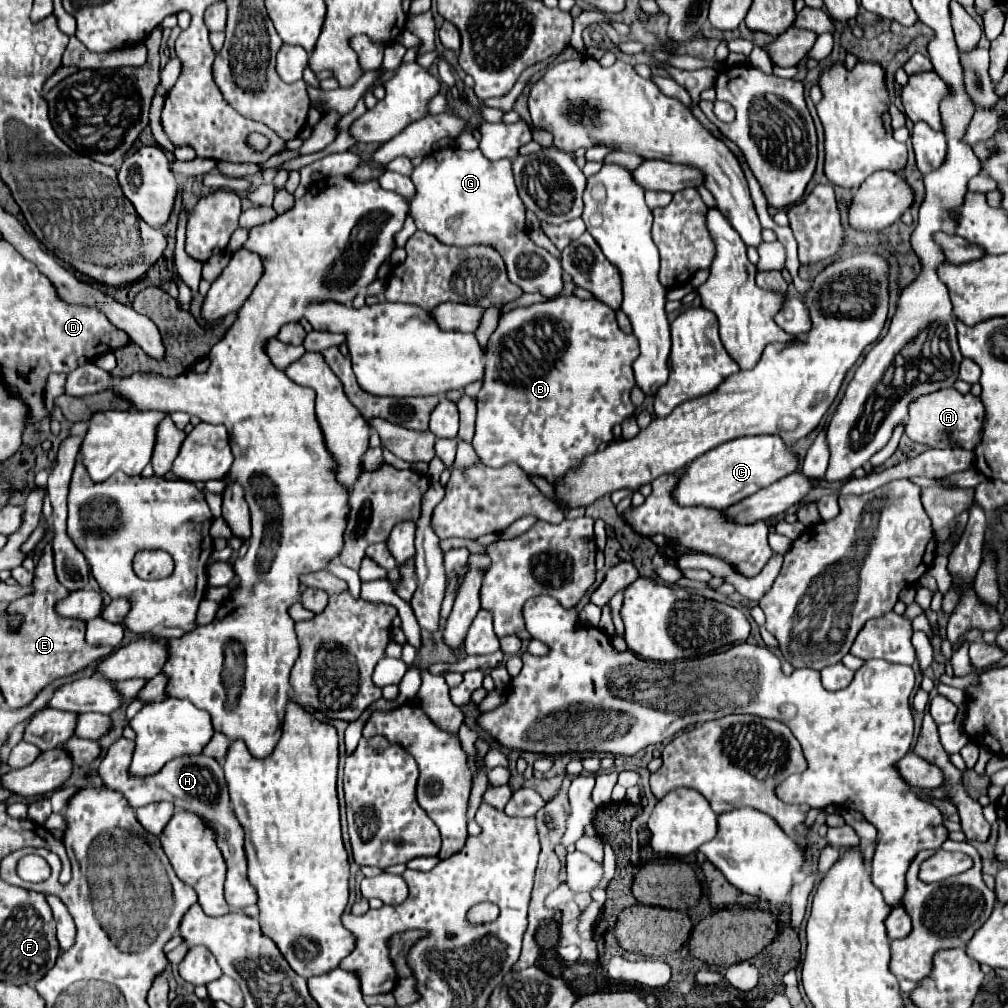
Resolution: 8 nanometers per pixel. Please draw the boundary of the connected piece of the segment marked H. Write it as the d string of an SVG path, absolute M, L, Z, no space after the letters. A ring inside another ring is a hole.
M118 739L104 755L100 767L98 767L98 775L102 779L102 783L108 789L114 789L118 793L122 793L130 805L134 809L144 807L148 803L160 803L160 801L170 801L176 809L184 809L190 813L196 813L202 823L212 829L216 833L216 841L218 841L218 849L222 851L224 859L226 859L226 901L232 909L244 909L246 905L254 905L256 903L256 893L254 887L248 881L246 875L246 853L244 853L244 829L238 823L232 807L230 807L230 795L228 795L228 787L224 781L224 771L218 765L216 759L198 755L198 757L180 757L170 761L170 765L162 767L162 773L156 773L154 777L130 777L130 773L126 773L128 765L130 765L130 757L134 751L134 741L128 739Z

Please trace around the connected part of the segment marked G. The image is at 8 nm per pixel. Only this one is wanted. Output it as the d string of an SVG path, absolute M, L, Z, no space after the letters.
M446 147L446 149L436 149L428 153L424 161L418 167L414 167L410 179L416 187L416 193L410 199L410 217L414 219L420 231L434 235L444 245L456 245L456 247L490 245L502 255L506 269L508 269L508 279L514 285L518 285L524 293L540 293L548 299L554 295L560 295L562 291L560 259L552 257L548 251L534 245L534 241L528 237L528 229L524 227L526 207L522 205L514 189L514 177L510 173L510 159L488 161L480 149L464 151L460 147Z

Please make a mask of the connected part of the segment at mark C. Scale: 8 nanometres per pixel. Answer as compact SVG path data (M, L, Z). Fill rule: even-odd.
M754 435L728 441L690 465L684 467L678 489L674 489L674 499L684 505L710 505L716 509L728 509L730 505L740 503L742 499L754 495L756 491L768 487L784 475L790 475L798 469L798 453L788 447L778 435Z

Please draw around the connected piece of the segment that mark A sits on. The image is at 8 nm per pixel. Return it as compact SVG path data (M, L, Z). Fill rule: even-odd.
M954 387L940 389L928 395L916 397L910 407L910 419L904 433L922 445L928 447L944 447L944 445L958 445L962 449L972 451L978 443L978 429L982 429L982 401L972 393L962 395Z

